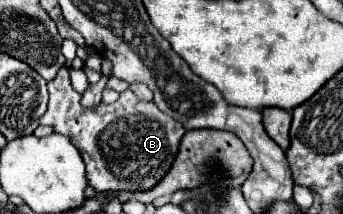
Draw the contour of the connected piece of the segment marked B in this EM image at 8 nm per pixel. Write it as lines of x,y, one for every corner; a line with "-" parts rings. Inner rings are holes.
65,65
57,71
55,79
47,83
47,89
49,105
41,117
41,125
51,125
57,133
71,139
87,165
87,181
95,191
151,189
151,185
155,185
171,167
185,127
165,113
159,115
153,101
139,101
127,89
115,103
101,103
97,109
85,109
79,105
79,93
71,87
69,67

